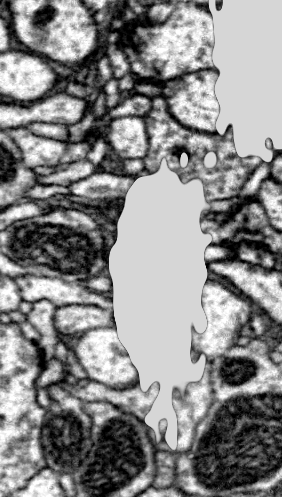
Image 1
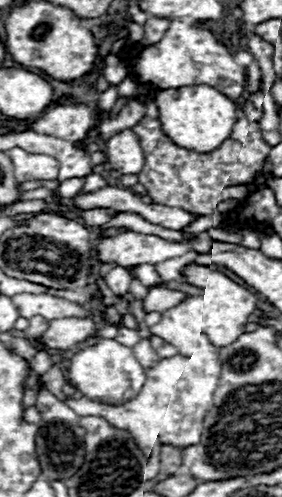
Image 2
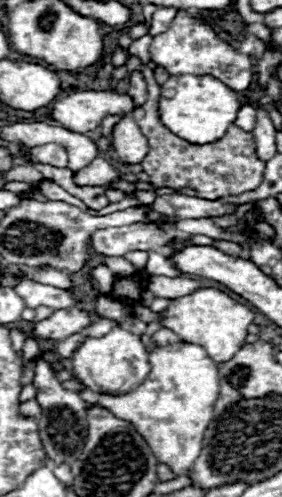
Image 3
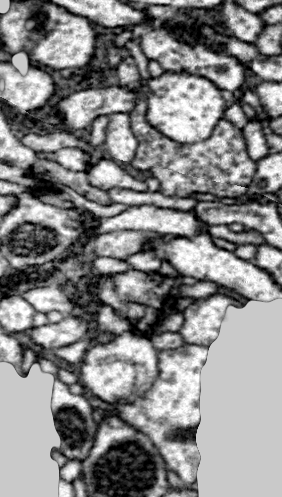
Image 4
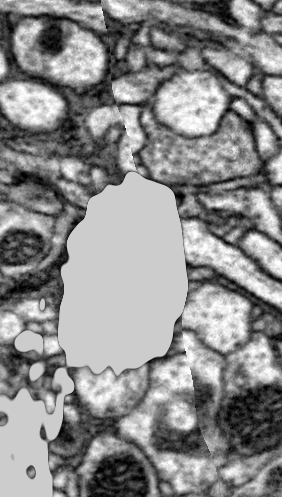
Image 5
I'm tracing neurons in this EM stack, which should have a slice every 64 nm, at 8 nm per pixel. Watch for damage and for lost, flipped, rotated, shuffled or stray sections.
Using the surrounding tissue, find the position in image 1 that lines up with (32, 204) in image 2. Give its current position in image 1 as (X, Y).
(36, 191)

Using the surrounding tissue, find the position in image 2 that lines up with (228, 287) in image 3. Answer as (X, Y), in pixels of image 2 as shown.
(232, 274)

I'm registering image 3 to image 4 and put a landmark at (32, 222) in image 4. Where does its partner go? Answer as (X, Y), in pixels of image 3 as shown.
(22, 219)

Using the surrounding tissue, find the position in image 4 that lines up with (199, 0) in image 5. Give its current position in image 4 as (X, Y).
(191, 9)

